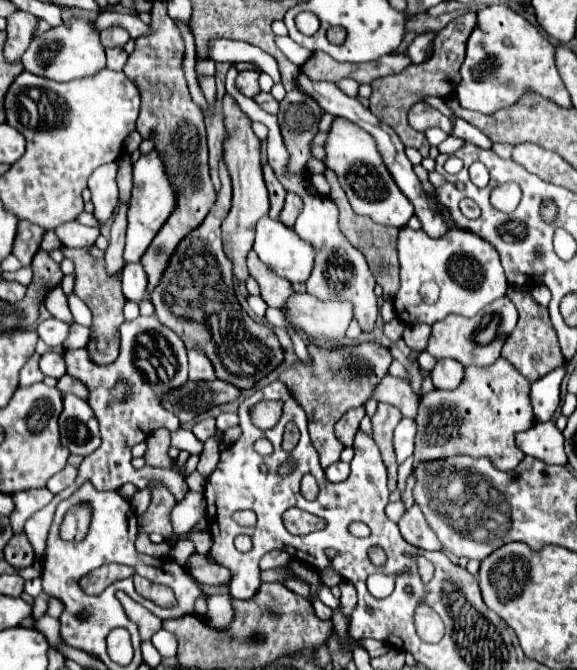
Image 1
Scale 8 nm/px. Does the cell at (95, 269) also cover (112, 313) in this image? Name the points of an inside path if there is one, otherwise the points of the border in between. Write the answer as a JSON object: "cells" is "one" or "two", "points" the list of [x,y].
{"cells":"one","points":[[104,290]]}

